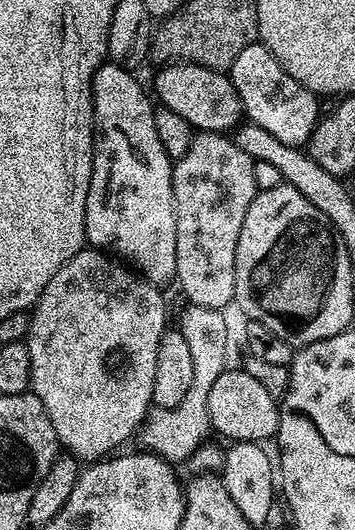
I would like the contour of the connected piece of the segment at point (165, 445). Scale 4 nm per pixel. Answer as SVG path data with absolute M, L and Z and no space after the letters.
M202 305L185 306L184 324L182 330L186 341L198 345L196 364L194 365L194 385L186 397L182 397L182 405L178 405L169 411L157 410L149 414L146 422L138 432L138 440L145 452L162 457L167 463L173 465L187 464L188 459L202 446L210 435L208 422L208 402L210 401L210 389L214 381L229 366L228 363L228 323L224 320L225 312L215 307L203 307Z

